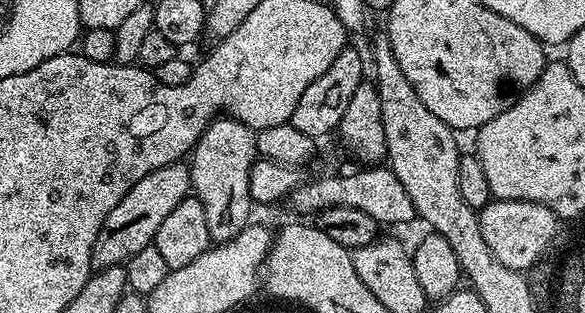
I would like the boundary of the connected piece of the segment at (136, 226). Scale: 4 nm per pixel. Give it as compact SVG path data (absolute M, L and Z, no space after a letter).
M186 162L170 163L141 177L141 181L121 197L113 213L105 217L105 225L101 225L101 233L97 233L97 241L91 250L92 268L100 271L106 267L118 267L126 264L133 253L141 253L141 249L152 246L165 217L169 217L169 213L173 213L173 209L191 194L191 169Z

